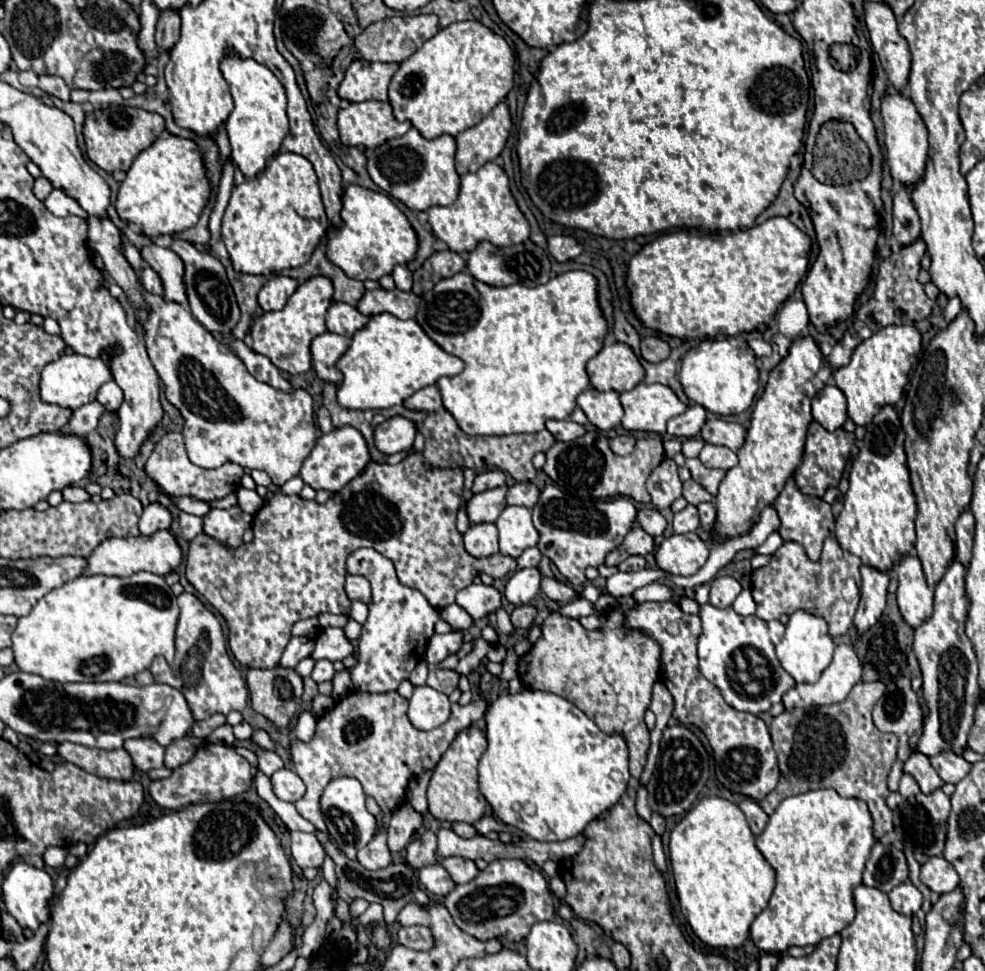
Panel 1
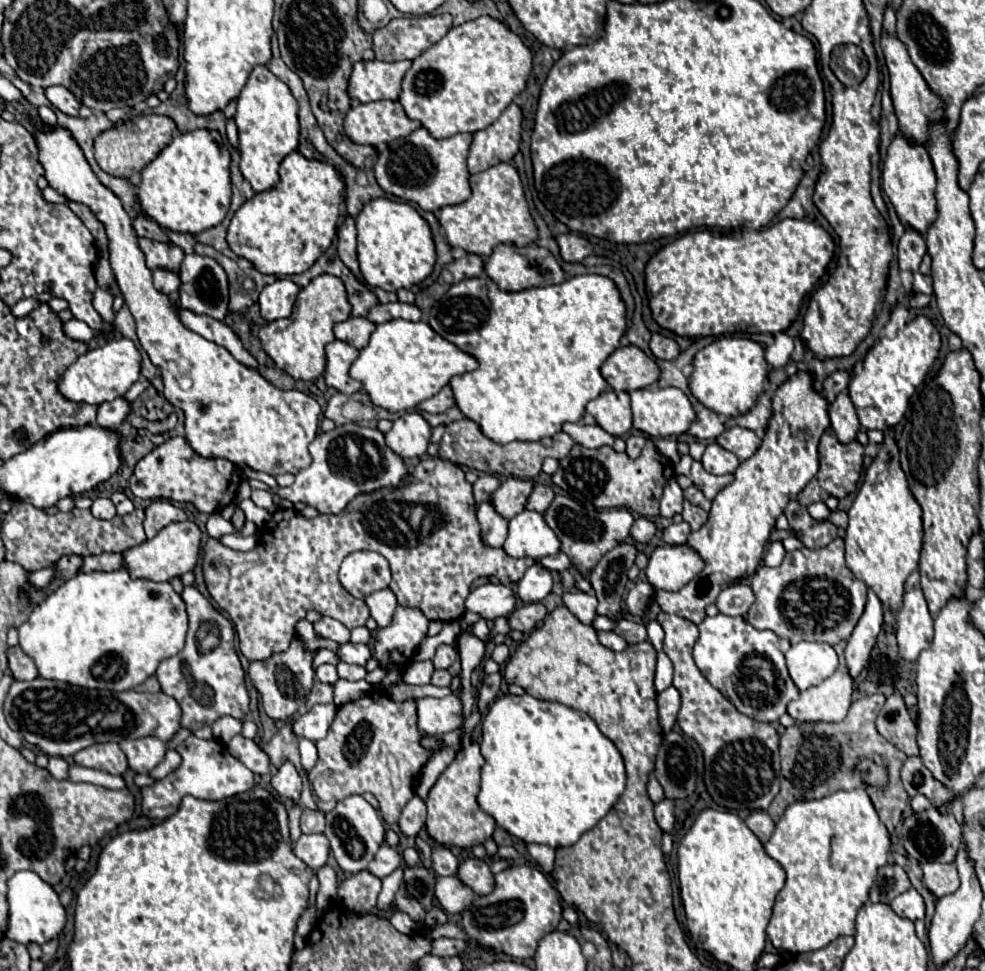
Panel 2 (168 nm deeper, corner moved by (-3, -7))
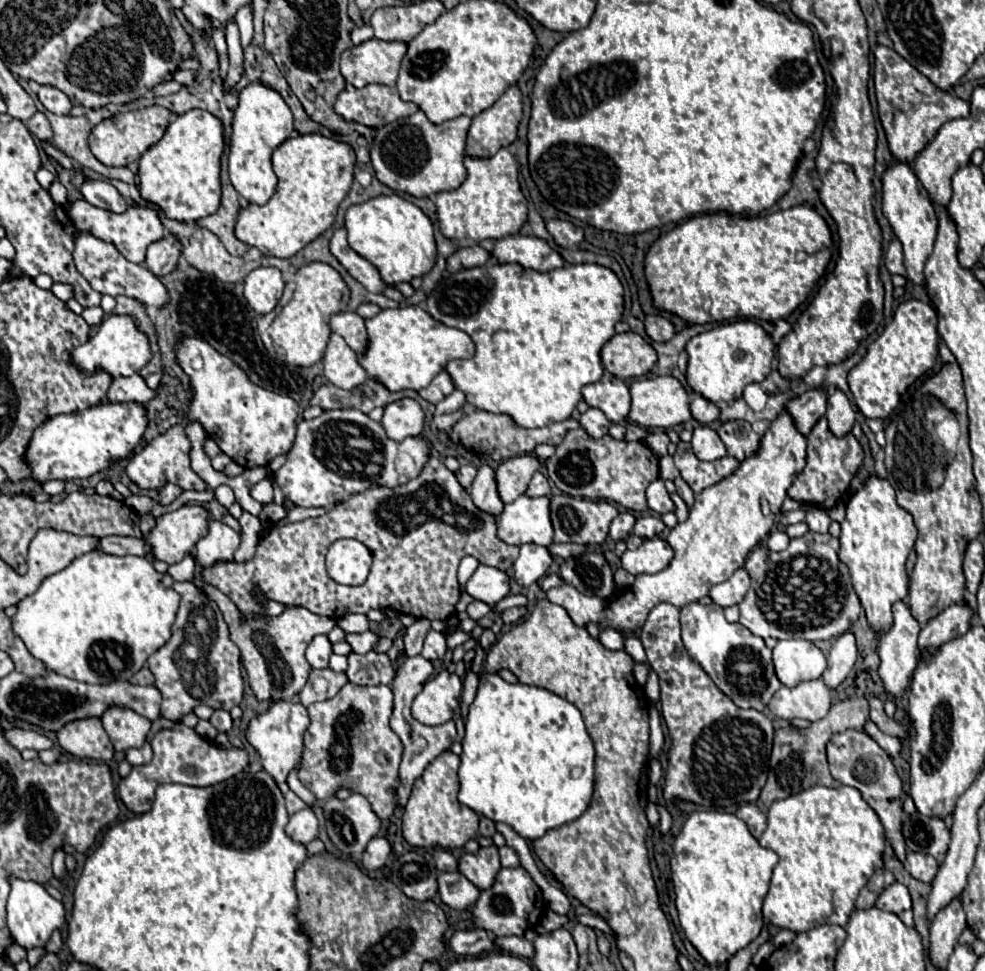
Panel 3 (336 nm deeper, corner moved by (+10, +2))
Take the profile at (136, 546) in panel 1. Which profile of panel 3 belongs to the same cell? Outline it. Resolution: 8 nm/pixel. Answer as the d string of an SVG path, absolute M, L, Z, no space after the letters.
M183 505L177 511L163 513L155 519L155 527L143 537L149 547L147 557L169 565L179 563L207 533L207 519L209 515L201 505Z

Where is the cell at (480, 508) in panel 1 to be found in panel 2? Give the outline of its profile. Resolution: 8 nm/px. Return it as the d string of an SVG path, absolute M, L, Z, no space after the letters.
M506 478L498 490L492 494L492 504L496 508L498 514L502 514L504 518L512 518L518 512L522 512L526 508L528 496L534 488L532 480L524 480L524 478Z

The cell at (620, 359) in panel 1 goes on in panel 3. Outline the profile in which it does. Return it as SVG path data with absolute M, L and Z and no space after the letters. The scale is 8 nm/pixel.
M633 331L613 335L601 349L603 369L619 379L641 377L649 373L655 361L655 349Z

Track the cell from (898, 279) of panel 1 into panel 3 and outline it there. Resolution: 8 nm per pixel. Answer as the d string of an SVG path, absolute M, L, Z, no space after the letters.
M817 387L809 389L799 397L793 397L787 405L787 413L793 417L797 429L803 435L809 435L811 427L819 421L819 417L825 415L825 401L827 401L827 391Z

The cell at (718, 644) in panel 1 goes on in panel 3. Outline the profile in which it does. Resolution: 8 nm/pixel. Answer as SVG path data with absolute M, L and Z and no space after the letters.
M689 603L681 609L681 639L689 657L699 663L713 683L741 709L763 711L773 693L781 687L775 675L771 649L767 649L765 641L739 623L727 623L723 609L715 603Z

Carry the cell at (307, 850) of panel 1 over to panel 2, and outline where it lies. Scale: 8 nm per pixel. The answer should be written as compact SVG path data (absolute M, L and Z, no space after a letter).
M302 834L294 846L294 852L300 860L308 862L312 870L318 870L320 866L326 864L330 854L328 838L324 834Z

